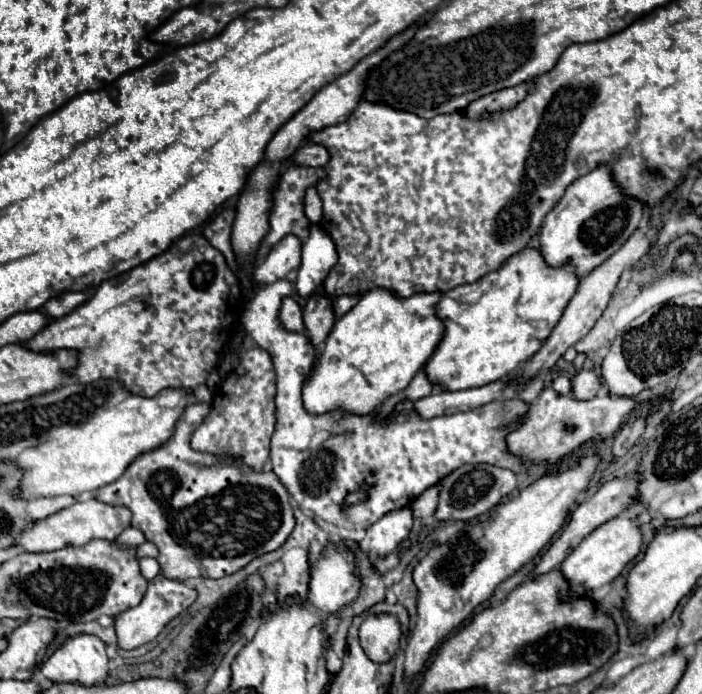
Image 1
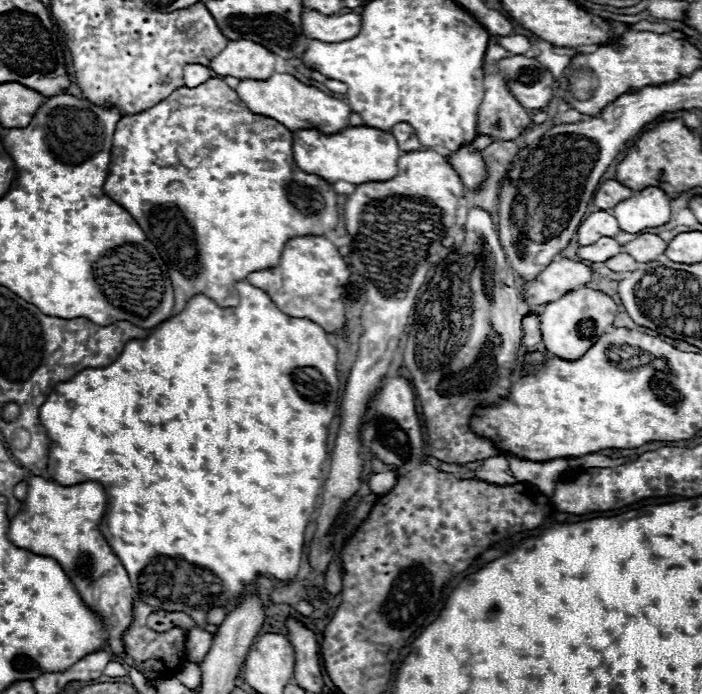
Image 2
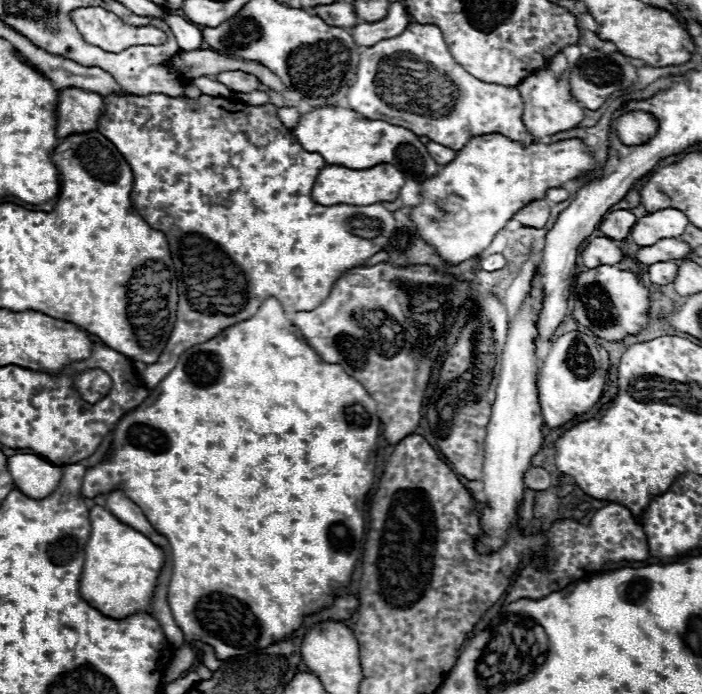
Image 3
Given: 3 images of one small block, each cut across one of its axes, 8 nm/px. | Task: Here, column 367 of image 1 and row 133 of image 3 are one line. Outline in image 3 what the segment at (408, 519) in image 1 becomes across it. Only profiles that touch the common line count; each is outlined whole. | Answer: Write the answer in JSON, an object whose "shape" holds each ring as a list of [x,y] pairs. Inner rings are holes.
{"shape":[[[538,70],[526,80],[518,84],[518,90],[524,98],[524,124],[530,134],[536,136],[550,136],[560,130],[570,130],[578,126],[584,120],[584,108],[578,100],[570,94],[570,74],[562,74],[562,78],[556,78],[552,70]]]}

